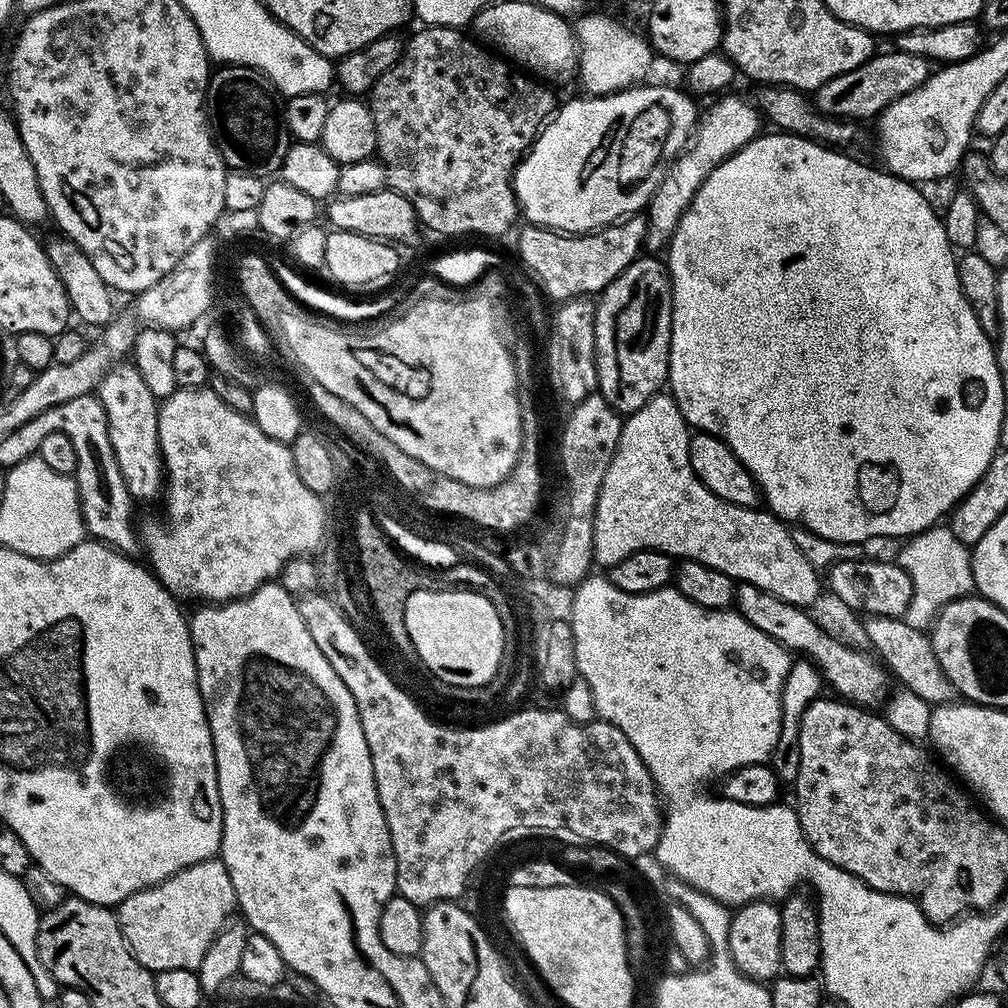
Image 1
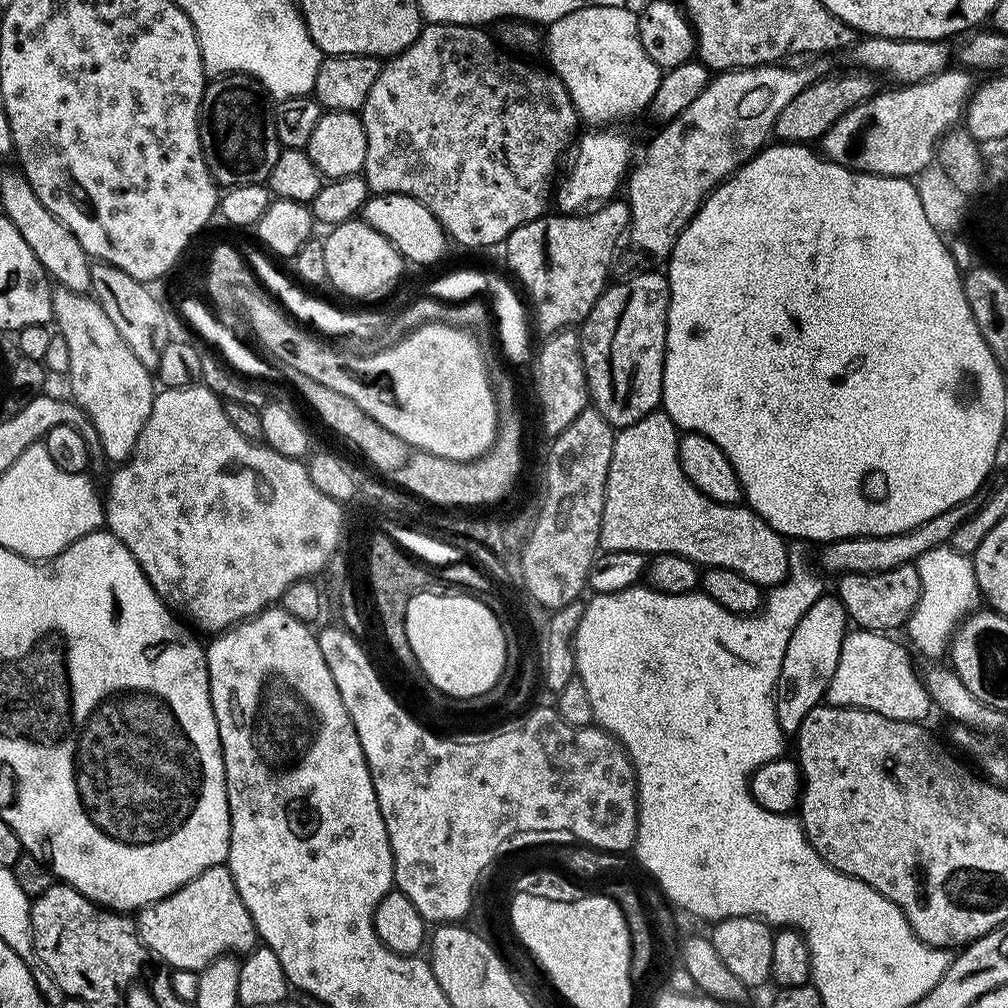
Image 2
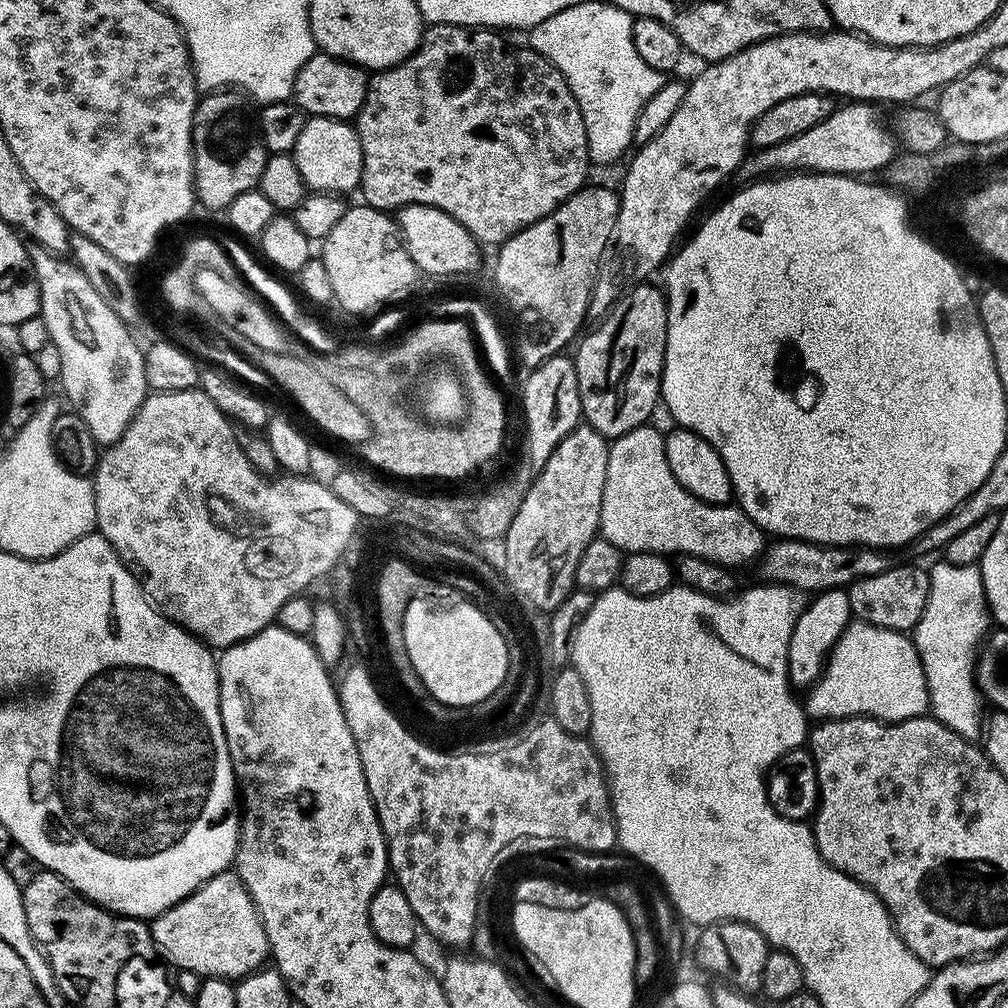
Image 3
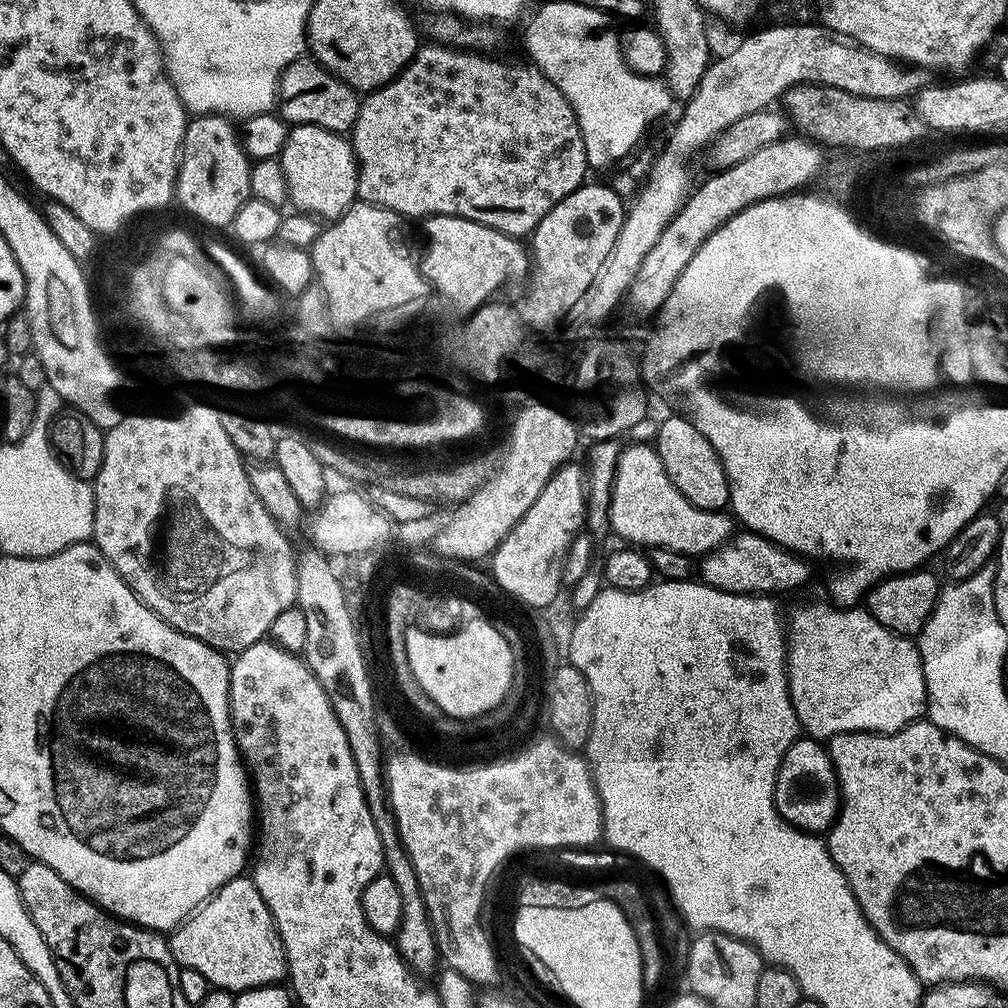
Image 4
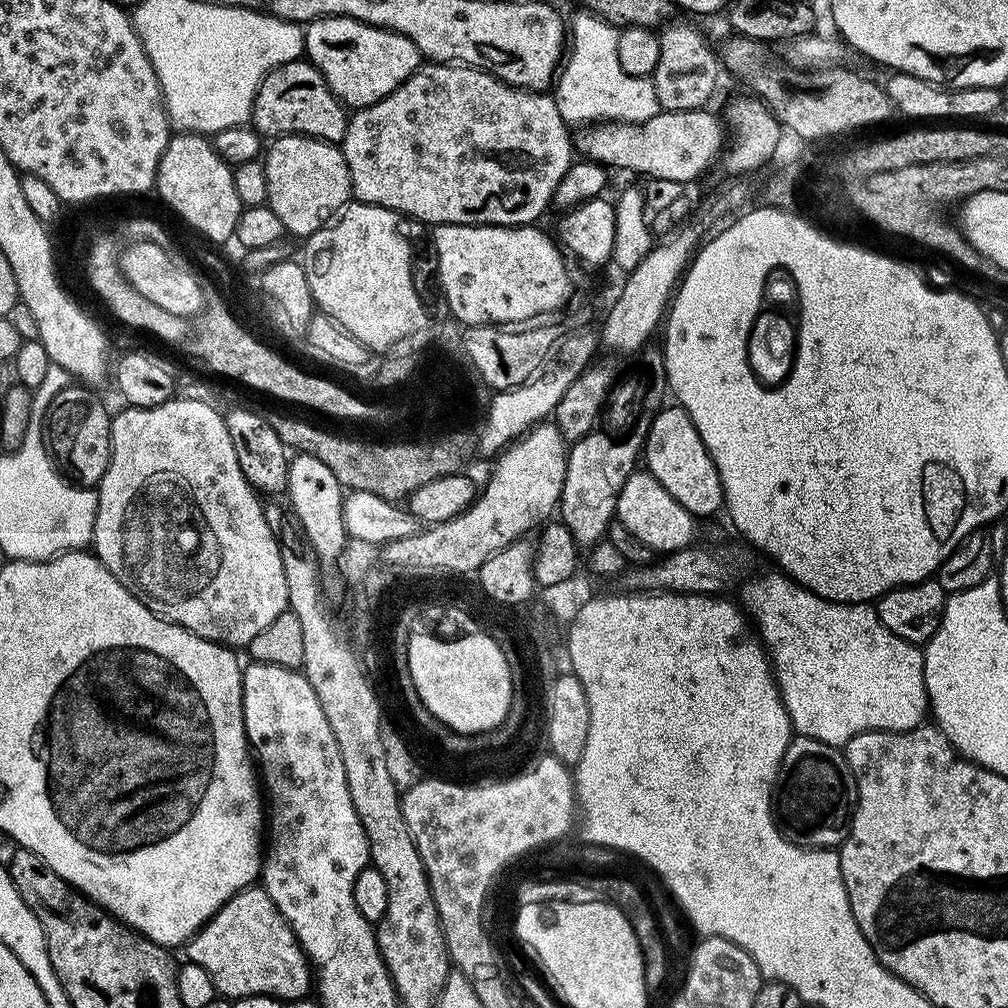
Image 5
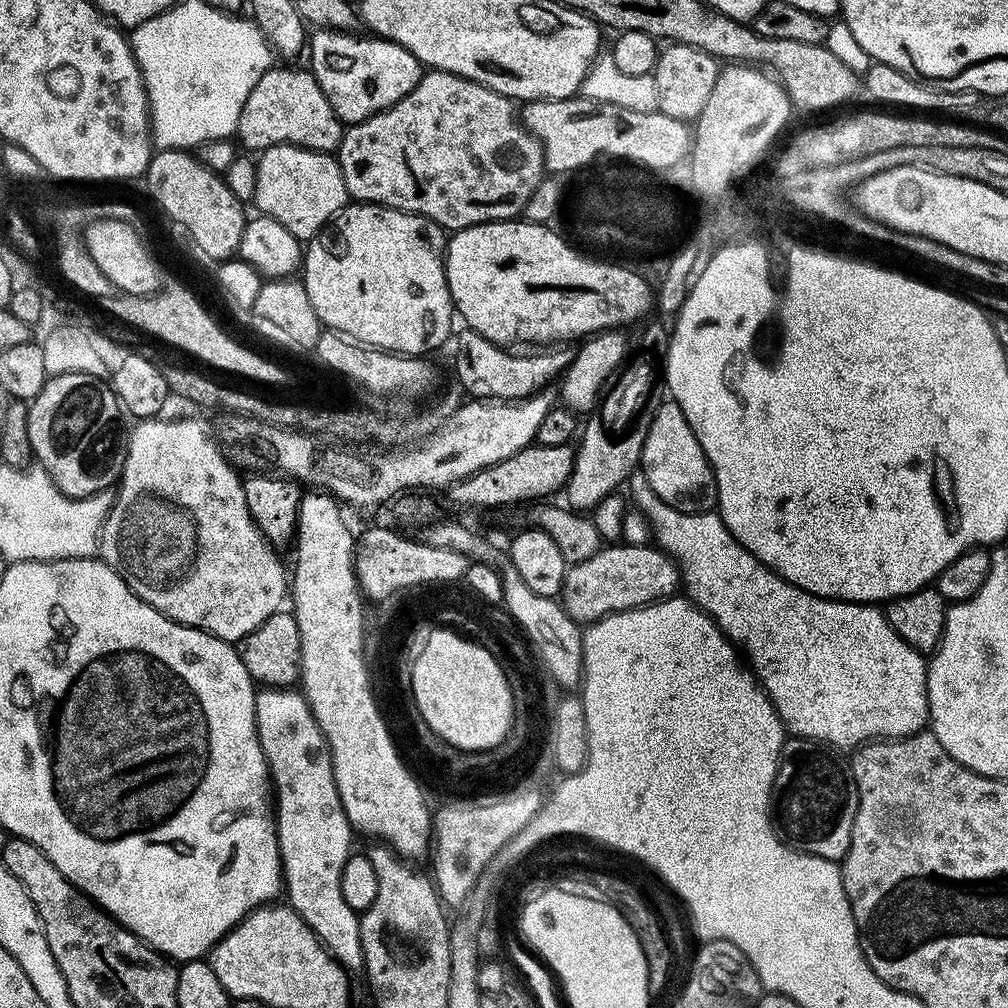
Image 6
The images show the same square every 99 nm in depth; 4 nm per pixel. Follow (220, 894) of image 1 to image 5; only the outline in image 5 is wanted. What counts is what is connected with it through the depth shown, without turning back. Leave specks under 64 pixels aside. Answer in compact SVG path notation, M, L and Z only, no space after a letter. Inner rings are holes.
M262 886L243 888L234 894L189 938L186 951L187 963L202 966L217 993L231 1001L250 995L272 996L281 1002L302 1000L314 984L307 954Z

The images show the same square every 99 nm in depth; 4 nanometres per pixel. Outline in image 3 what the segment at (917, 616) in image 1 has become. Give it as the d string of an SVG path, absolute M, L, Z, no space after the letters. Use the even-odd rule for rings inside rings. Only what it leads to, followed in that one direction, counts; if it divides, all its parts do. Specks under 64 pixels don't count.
M947 562L939 563L931 565L928 574L930 598L914 629L914 643L928 683L931 715L958 735L976 738L982 732L982 697L976 683L976 658L982 641L990 631L988 599L977 565L954 566Z

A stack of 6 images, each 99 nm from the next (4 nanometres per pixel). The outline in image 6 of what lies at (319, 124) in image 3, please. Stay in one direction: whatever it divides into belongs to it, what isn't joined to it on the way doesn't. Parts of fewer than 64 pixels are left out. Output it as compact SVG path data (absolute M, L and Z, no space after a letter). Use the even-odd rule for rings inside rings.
M293 144L270 146L265 152L259 153L256 169L258 182L254 186L254 198L251 201L256 207L255 211L259 215L282 222L282 226L286 226L286 230L290 230L290 234L294 234L301 242L311 240L329 221L339 216L349 203L350 197L346 190L346 182L342 178L339 159L327 152L315 152Z

